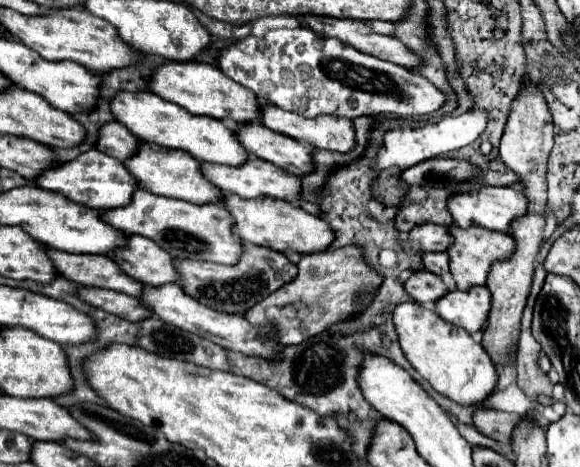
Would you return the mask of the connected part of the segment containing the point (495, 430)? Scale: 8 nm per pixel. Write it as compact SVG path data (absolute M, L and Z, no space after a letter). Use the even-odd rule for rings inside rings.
M478 407L472 417L472 423L482 435L486 435L494 441L510 443L512 429L520 421L520 417L522 415L516 415L516 413L504 413L504 411L496 411L496 409Z

